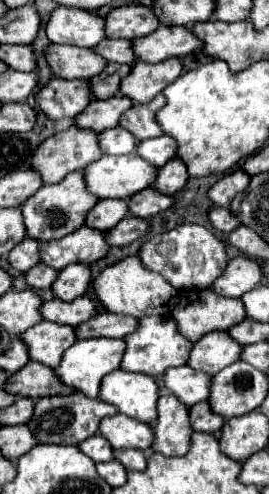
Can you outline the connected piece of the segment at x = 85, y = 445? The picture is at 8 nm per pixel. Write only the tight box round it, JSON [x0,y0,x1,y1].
[79,434,113,462]

